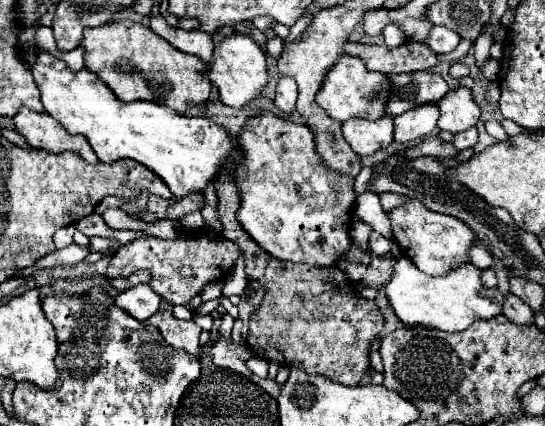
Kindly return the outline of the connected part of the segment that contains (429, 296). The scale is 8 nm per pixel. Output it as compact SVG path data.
M399 255L391 269L391 281L385 285L385 295L393 313L403 323L421 323L449 333L463 331L475 319L491 319L501 313L503 293L487 291L479 283L481 273L483 271L479 267L463 263L459 267L453 267L445 275L423 275L423 271L419 271L411 259Z

